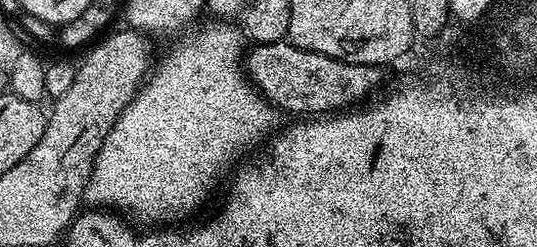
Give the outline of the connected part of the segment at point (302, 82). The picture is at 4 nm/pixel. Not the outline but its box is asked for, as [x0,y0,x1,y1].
[245,40,384,116]

